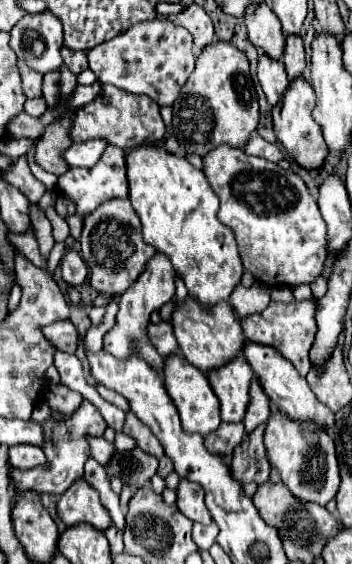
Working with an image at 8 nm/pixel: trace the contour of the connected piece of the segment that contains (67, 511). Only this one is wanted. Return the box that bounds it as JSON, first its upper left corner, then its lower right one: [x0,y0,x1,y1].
[58,478,112,530]

